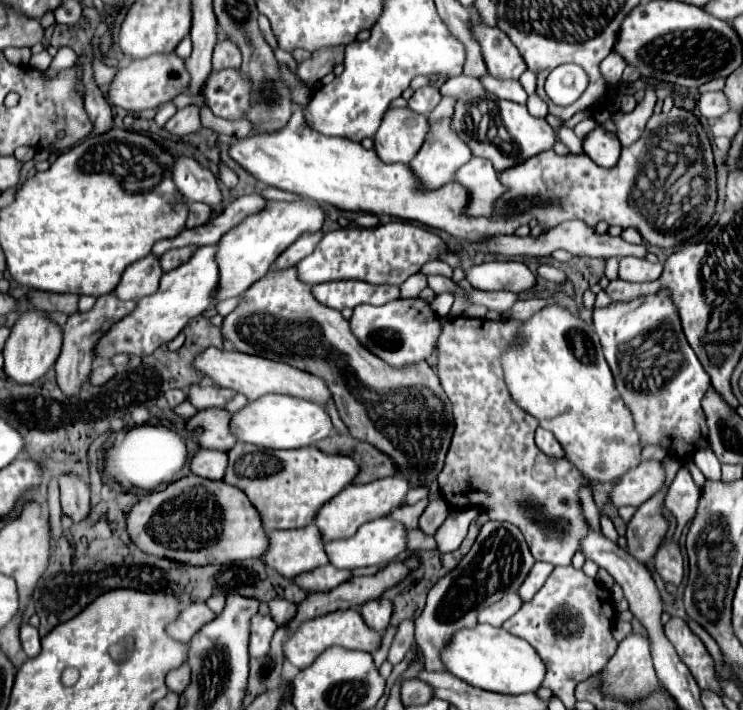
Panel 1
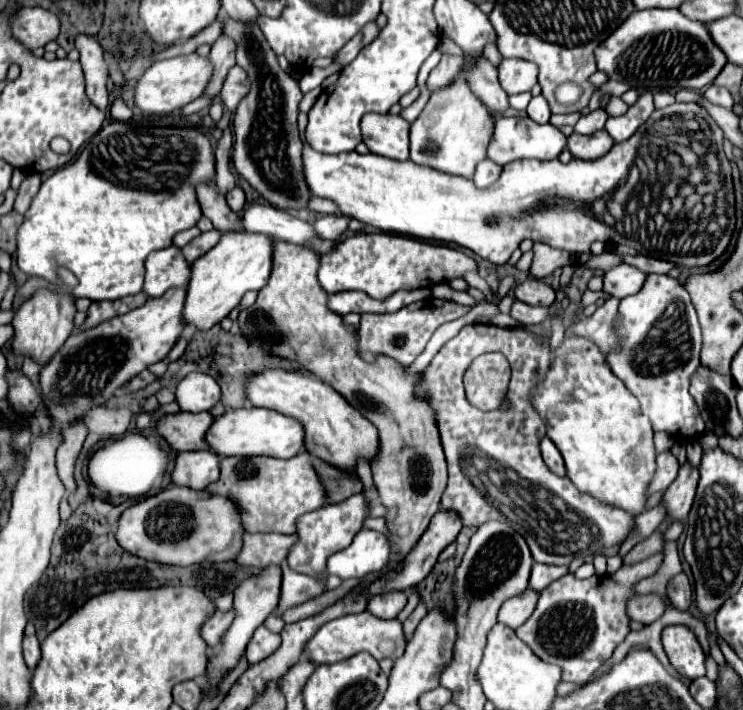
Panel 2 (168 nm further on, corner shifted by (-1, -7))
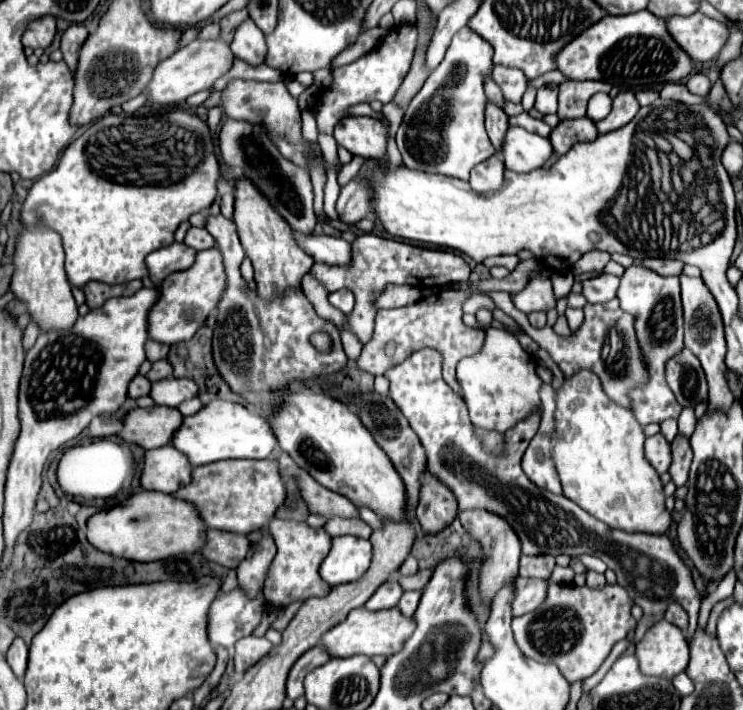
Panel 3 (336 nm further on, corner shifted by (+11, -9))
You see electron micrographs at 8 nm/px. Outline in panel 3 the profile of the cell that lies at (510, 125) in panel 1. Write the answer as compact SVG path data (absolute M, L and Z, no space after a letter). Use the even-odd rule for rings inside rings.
M510 127L500 149L504 167L518 173L528 173L542 167L552 153L554 151L548 139L522 127Z

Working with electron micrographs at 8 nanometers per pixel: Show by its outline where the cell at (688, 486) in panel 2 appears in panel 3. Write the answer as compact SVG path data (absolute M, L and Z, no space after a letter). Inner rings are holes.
M676 437L672 443L672 465L668 469L672 481L676 487L682 487L688 481L688 471L690 471L690 461L692 461L692 449L688 439Z

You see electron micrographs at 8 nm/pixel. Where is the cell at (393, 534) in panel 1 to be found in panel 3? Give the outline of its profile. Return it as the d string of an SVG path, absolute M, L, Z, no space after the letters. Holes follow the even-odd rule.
M354 535L334 537L328 557L320 565L320 577L328 585L340 585L360 579L372 561L372 545L368 539Z

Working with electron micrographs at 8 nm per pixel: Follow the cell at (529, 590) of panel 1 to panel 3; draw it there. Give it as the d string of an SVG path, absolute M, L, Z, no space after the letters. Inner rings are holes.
M536 555L520 557L520 577L534 577L534 579L550 579L556 561L552 555Z

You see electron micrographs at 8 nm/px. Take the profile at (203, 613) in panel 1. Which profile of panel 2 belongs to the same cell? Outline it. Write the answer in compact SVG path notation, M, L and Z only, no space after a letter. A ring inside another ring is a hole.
M216 611L204 625L202 625L202 637L208 643L208 647L218 647L224 633L228 631L230 623L234 621L234 611Z

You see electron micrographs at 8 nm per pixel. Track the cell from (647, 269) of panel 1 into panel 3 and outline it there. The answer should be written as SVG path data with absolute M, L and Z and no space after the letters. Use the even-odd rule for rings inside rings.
M600 273L592 279L586 279L582 285L584 285L584 297L588 299L588 303L606 303L616 297L620 277Z

